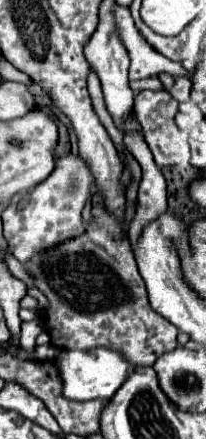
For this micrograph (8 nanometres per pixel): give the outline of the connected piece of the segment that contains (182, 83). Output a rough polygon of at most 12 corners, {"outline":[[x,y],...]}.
{"outline":[[174,77],[170,95],[176,101],[188,101],[190,79]]}

